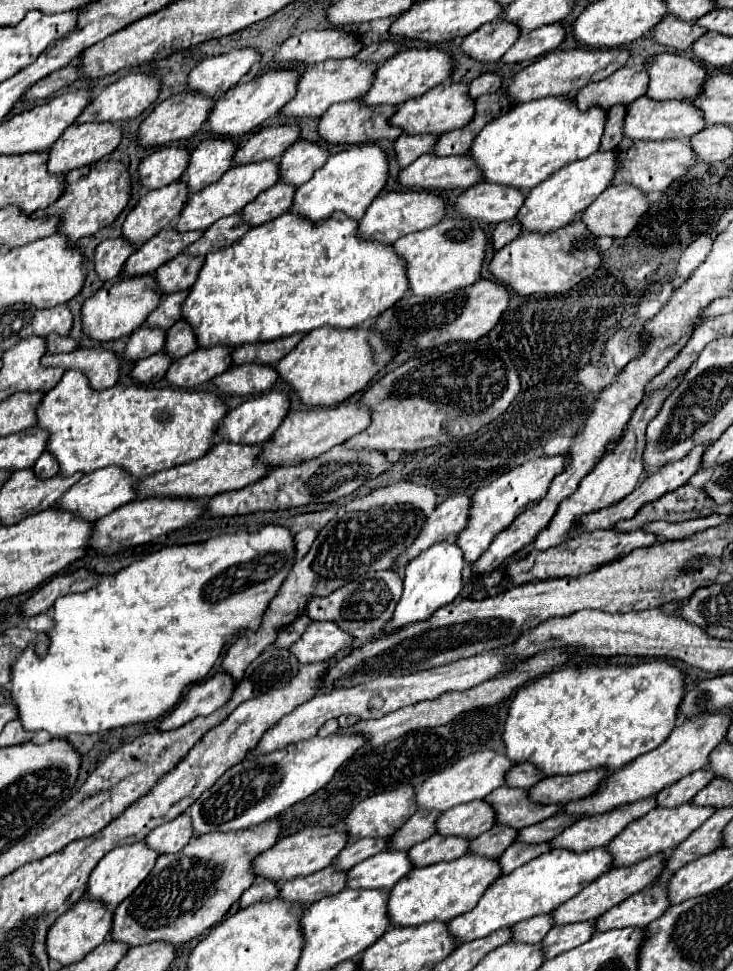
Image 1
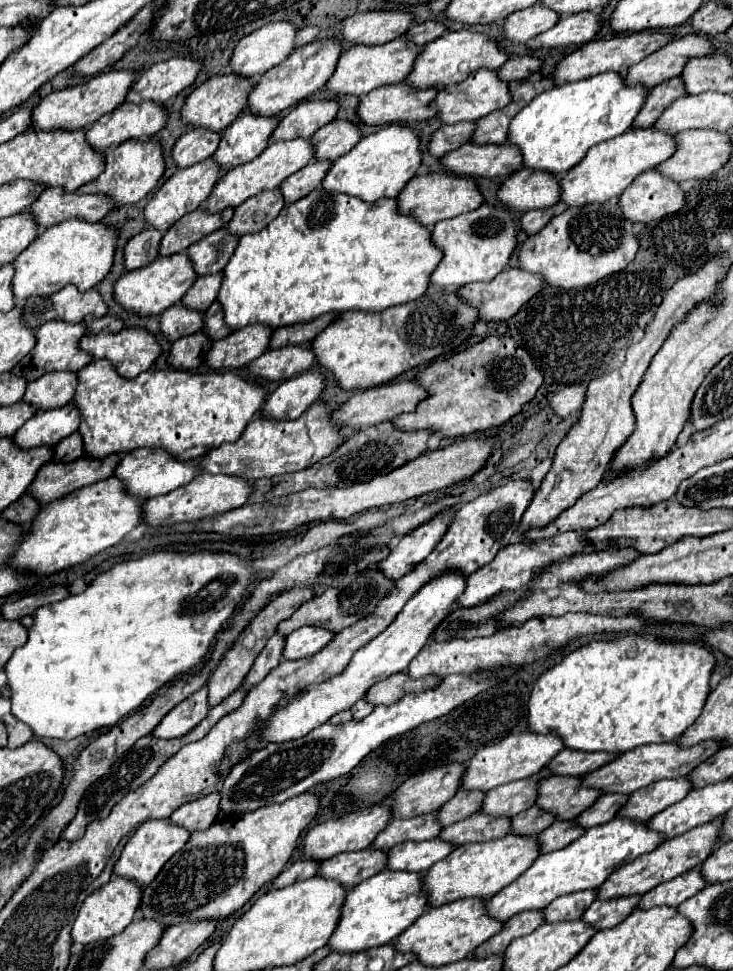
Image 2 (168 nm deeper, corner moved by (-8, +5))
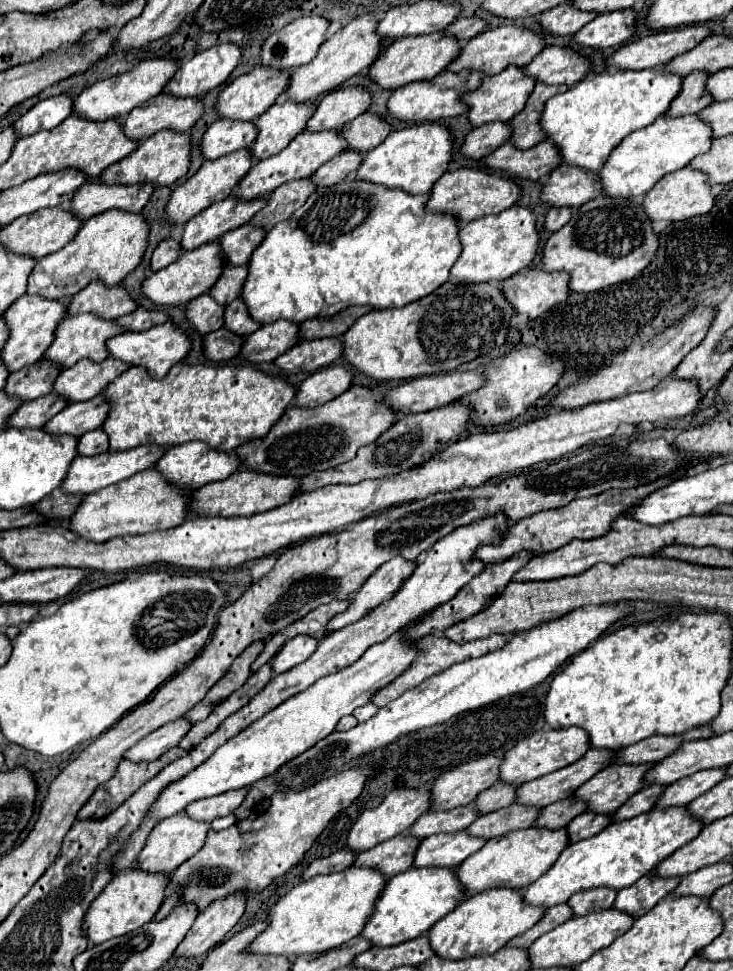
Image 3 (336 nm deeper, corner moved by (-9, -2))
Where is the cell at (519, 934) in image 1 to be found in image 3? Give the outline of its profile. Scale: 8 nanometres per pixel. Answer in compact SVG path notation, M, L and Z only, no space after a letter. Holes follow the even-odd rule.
M593 887L591 891L575 893L567 903L575 911L575 915L587 915L587 913L595 913L595 911L603 911L605 907L611 907L615 897L617 897L615 889Z

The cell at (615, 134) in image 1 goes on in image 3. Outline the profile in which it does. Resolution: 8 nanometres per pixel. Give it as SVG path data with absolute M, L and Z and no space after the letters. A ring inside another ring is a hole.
M693 71L683 79L683 91L665 115L689 115L709 107L715 99L707 93L707 71Z

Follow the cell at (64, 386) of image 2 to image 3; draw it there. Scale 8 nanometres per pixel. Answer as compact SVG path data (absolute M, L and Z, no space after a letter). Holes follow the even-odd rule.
M107 357L103 363L83 359L75 363L75 367L61 371L55 381L55 393L67 397L69 401L87 401L105 391L107 383L111 383L129 367L129 363L113 357Z

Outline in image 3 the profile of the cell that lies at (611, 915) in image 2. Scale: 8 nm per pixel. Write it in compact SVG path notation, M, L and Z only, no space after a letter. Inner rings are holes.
M645 875L631 887L619 891L613 907L627 911L633 917L641 917L647 911L651 911L659 899L669 895L679 885L679 881L681 881L681 877L661 879L655 875Z

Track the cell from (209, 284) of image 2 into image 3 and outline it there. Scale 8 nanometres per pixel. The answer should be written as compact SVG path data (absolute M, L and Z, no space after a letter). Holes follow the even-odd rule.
M227 265L217 283L211 287L211 295L215 295L215 299L219 299L223 305L237 299L247 279L247 269L247 265Z

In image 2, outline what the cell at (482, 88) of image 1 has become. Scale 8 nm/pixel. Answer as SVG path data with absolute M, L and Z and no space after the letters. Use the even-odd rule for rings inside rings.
M514 56L502 68L498 68L498 78L504 82L522 80L540 68L540 60L532 56Z

